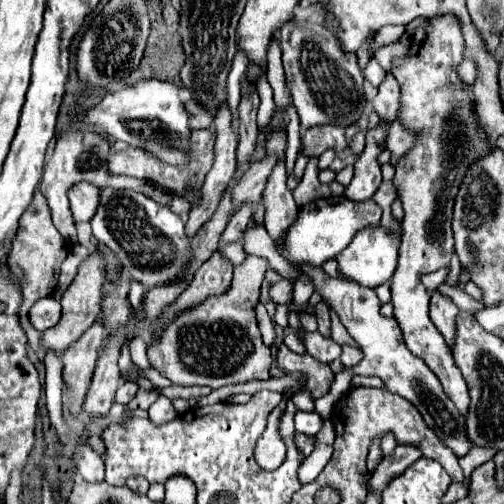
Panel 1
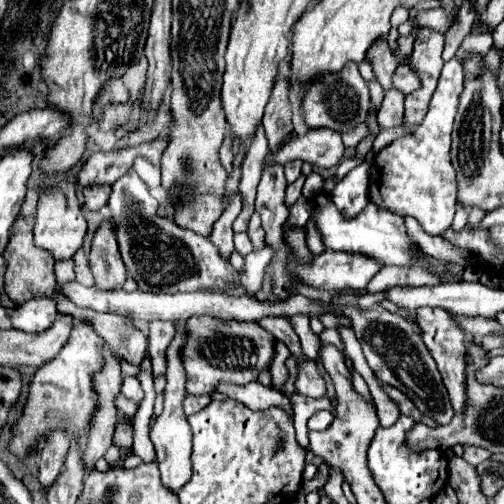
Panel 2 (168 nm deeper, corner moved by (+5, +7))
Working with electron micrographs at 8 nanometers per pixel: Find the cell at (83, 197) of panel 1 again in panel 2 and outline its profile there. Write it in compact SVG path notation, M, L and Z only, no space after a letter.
M94 185L94 187L86 187L84 189L84 203L82 207L88 211L100 211L110 197L112 185Z

